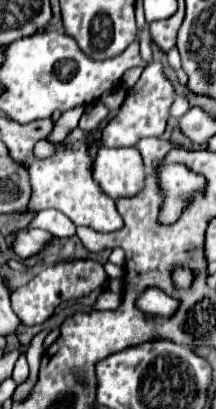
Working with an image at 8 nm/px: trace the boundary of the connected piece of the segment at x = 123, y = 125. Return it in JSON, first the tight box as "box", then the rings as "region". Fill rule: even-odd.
{"box":[102,62,174,146],"region":[[[152,62],[144,68],[140,80],[128,90],[122,106],[118,108],[118,114],[114,120],[110,120],[102,130],[102,144],[104,146],[136,146],[142,138],[160,136],[166,128],[168,120],[168,108],[174,102],[174,86],[170,80],[162,74],[162,64]]]}

